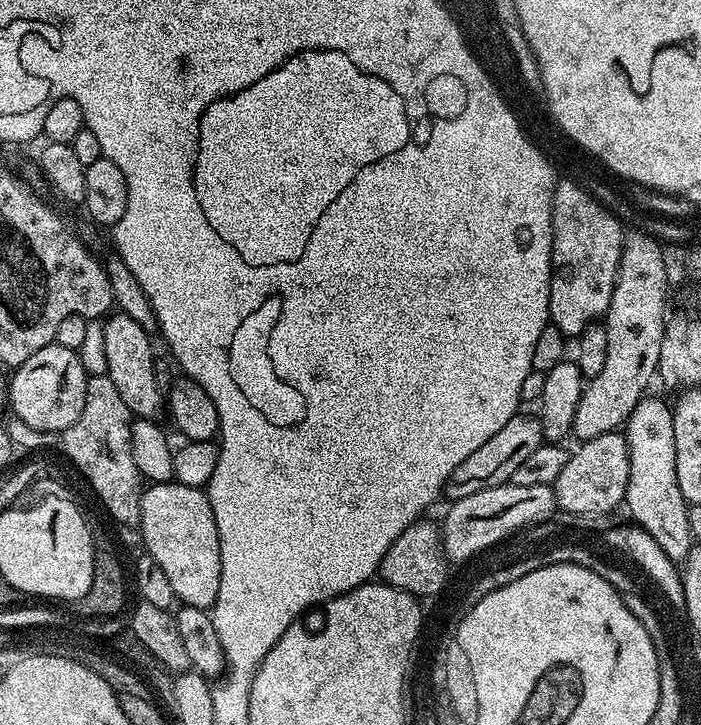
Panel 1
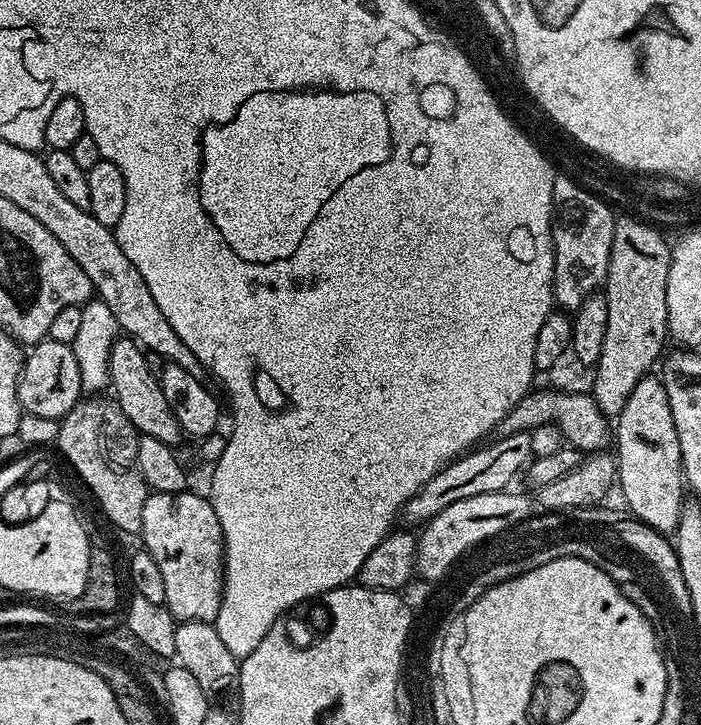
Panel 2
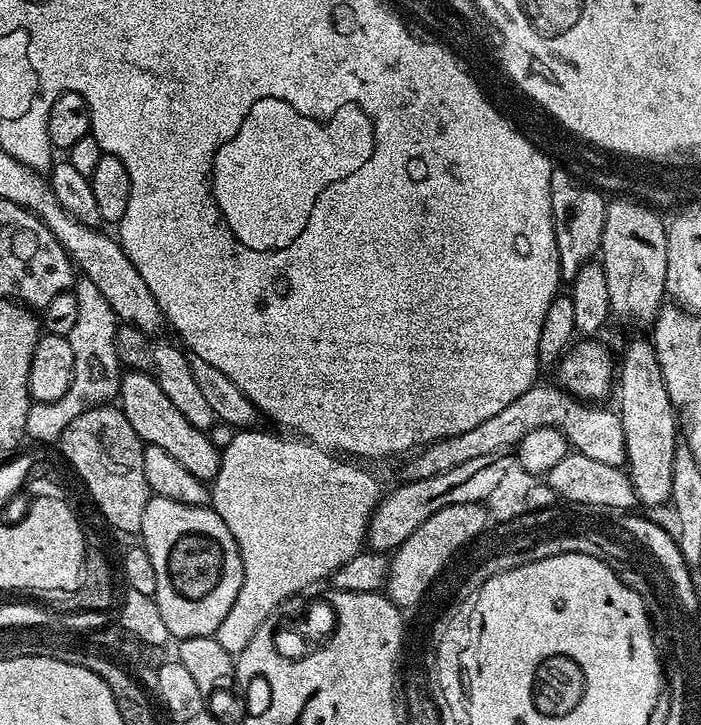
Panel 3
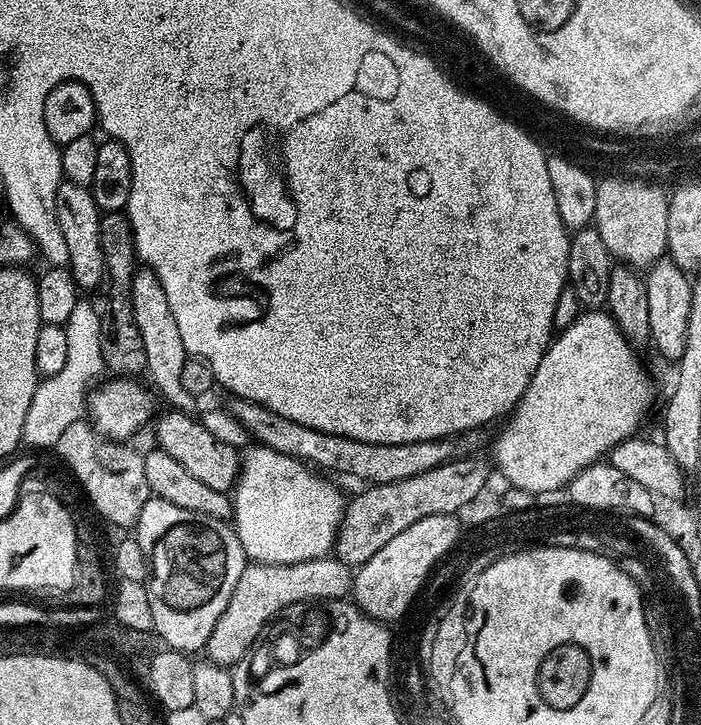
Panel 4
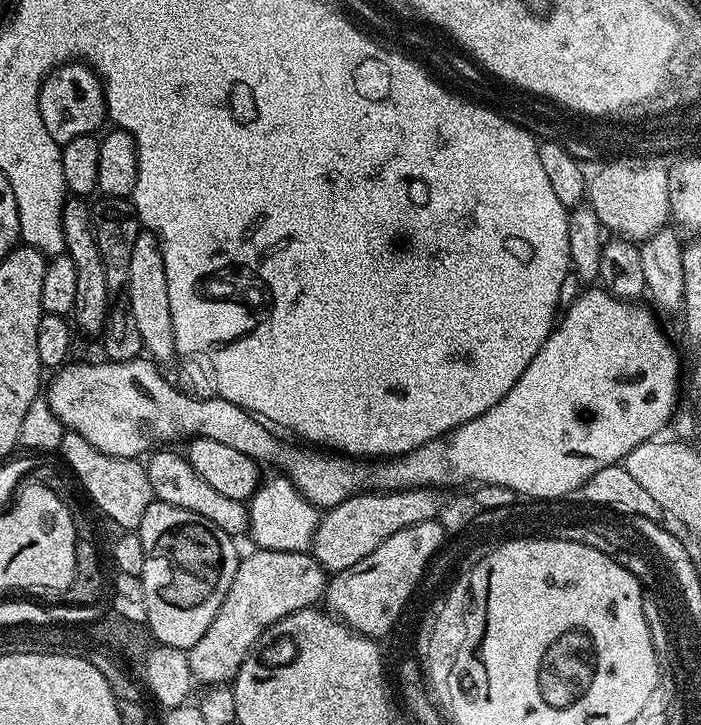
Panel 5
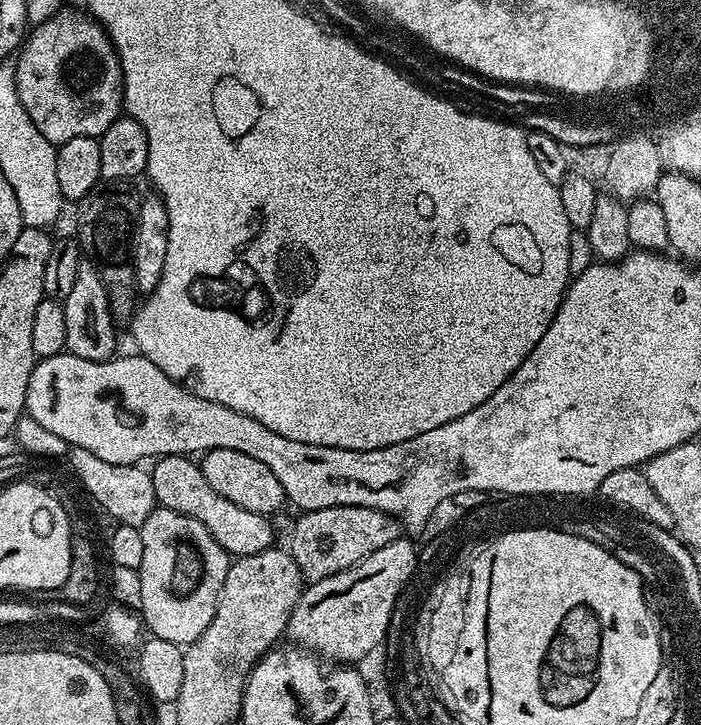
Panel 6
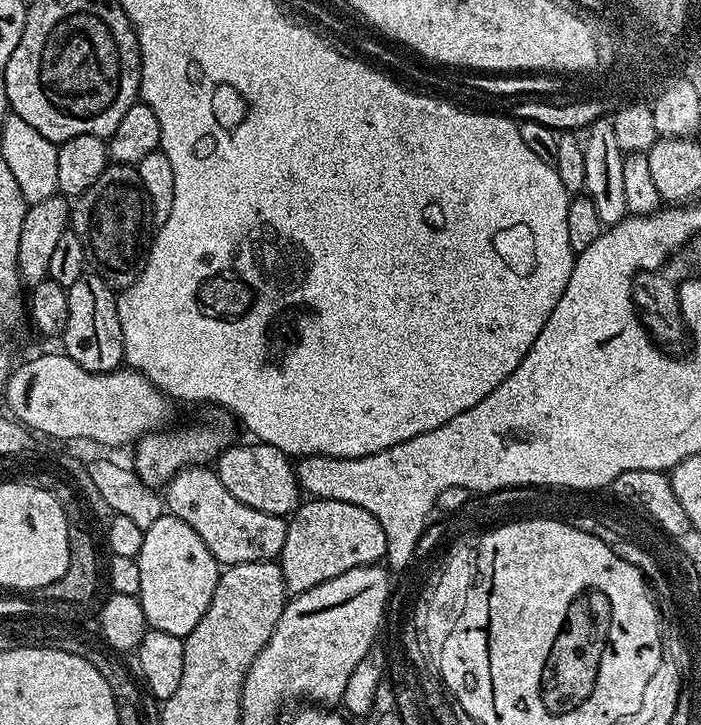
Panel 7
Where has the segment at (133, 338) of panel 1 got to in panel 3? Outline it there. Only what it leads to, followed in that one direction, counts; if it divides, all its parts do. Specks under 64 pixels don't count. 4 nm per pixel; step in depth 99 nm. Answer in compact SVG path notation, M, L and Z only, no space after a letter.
M135 370L125 371L120 377L118 407L126 422L134 426L134 434L138 434L145 445L153 444L166 450L166 454L170 454L170 458L175 458L177 462L182 462L182 466L186 466L194 478L205 482L215 481L220 469L221 449L213 444L211 435L205 429L190 426L190 422L182 418L174 402L162 394L162 386L156 381L155 375Z

